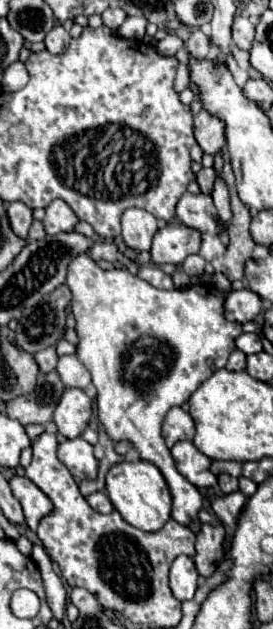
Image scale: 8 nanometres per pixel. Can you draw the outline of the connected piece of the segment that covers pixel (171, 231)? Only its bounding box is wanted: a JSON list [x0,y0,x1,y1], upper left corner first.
[151,221,203,265]

